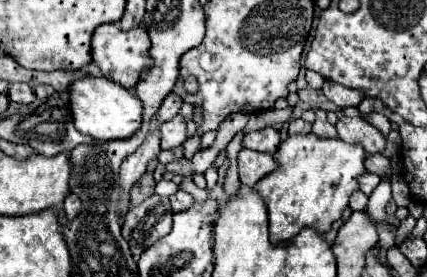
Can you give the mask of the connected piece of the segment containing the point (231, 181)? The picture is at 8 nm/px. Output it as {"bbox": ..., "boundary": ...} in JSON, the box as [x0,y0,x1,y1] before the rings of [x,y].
{"bbox":[225,160,241,196],"boundary":[[[231,160],[229,168],[227,168],[227,178],[225,178],[225,192],[227,192],[227,196],[239,192],[239,186],[241,186],[241,182],[237,178],[237,162]]]}

